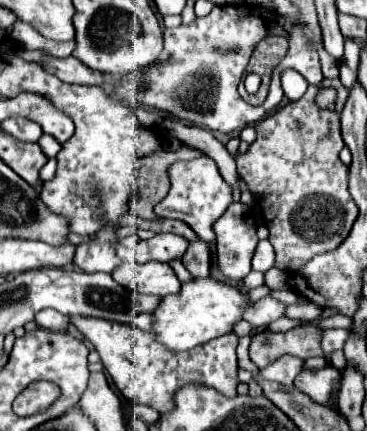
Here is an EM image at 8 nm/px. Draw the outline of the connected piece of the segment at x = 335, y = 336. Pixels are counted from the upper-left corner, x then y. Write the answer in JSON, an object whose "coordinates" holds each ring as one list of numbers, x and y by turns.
{"coordinates":[[337,328,337,330,325,330,325,336,321,338,323,352,331,354,335,350,341,350,343,344,345,344,345,340,347,340,347,336,349,336,349,330,341,330,341,328]]}

